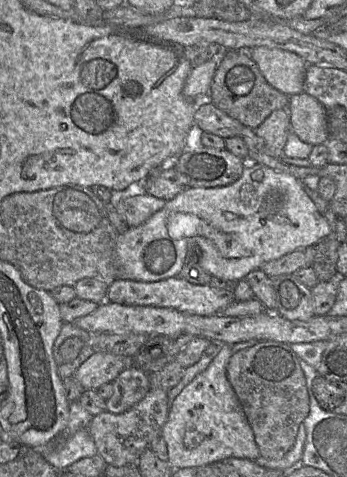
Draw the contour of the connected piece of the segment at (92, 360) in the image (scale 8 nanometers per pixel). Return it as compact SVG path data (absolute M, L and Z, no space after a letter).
M96 351L73 376L86 390L97 390L106 383L112 383L125 368L132 366L130 358Z

